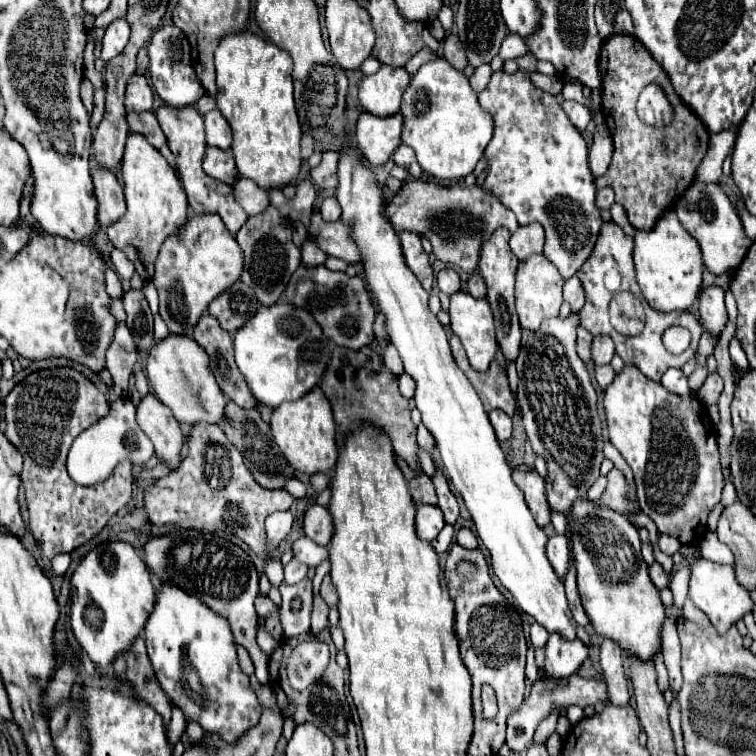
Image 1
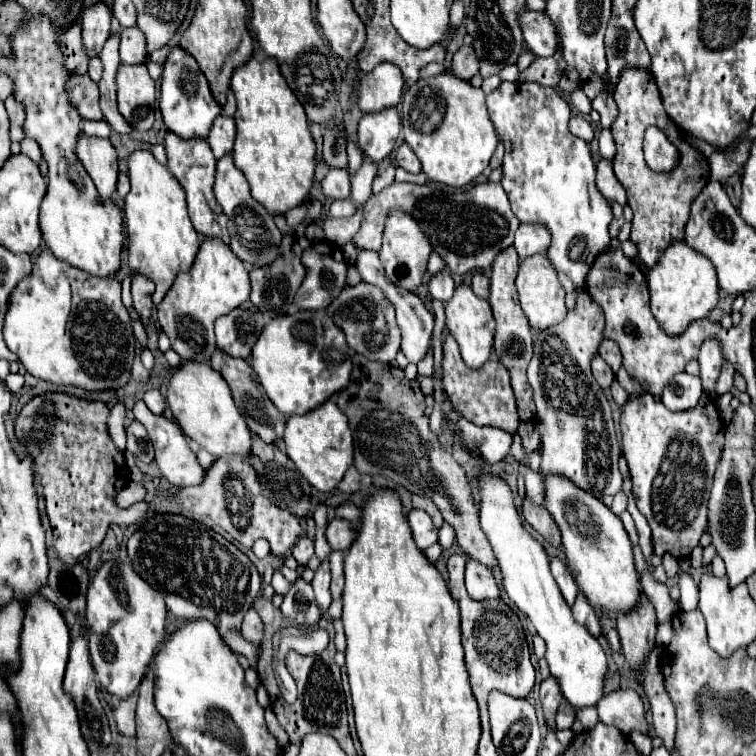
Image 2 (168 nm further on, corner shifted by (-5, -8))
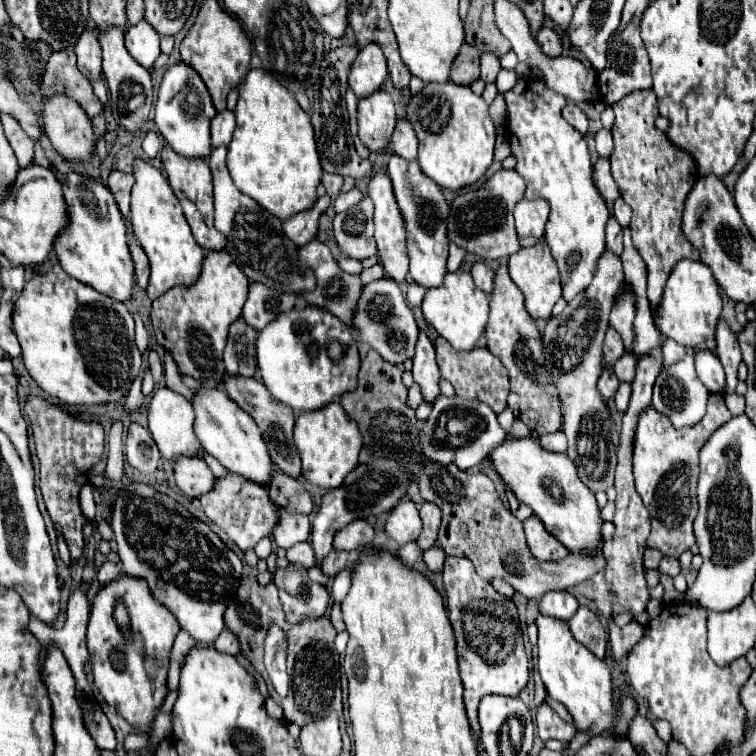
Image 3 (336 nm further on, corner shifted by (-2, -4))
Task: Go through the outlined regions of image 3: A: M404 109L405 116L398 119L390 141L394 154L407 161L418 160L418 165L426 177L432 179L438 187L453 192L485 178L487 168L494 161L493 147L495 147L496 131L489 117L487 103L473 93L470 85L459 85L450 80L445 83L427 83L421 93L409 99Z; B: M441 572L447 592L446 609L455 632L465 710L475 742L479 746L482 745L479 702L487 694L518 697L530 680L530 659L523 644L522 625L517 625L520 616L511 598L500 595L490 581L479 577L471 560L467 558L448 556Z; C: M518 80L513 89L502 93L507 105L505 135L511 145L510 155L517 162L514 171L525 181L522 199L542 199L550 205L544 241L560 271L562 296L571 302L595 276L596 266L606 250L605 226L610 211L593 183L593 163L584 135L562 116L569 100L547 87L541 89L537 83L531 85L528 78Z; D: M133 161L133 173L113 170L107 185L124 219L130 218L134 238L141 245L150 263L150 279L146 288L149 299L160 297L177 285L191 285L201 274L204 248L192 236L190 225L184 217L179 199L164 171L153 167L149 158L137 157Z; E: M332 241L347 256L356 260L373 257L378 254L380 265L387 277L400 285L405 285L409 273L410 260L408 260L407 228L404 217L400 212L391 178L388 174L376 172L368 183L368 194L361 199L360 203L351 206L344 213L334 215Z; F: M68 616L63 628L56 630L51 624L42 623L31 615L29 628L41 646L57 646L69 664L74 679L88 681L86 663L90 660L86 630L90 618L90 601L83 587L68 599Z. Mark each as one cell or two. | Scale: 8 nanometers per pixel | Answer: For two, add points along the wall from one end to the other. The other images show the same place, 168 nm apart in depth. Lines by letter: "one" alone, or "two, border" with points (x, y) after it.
A: two, border (405, 117), (414, 131), (417, 140), (418, 159)
B: one
C: one
D: two, border (132, 173), (134, 182), (129, 193), (130, 217)
E: two, border (368, 194), (373, 203), (373, 238), (378, 253)
F: one

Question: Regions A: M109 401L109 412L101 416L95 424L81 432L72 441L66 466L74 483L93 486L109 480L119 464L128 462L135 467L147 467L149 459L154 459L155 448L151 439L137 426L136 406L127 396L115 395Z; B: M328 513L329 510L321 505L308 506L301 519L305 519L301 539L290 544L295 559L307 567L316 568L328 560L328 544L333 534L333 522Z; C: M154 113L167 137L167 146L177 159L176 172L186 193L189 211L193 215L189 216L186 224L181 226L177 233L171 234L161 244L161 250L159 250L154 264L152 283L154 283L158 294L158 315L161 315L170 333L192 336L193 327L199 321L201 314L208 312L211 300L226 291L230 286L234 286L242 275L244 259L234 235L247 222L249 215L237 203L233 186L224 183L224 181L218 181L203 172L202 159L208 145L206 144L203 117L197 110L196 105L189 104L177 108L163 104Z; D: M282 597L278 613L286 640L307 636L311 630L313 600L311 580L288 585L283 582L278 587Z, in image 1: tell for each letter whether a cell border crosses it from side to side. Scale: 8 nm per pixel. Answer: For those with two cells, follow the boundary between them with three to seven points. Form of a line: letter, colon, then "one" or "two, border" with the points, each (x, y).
A: one
B: two, border (301, 534), (306, 535), (317, 544), (327, 546)
C: two, border (193, 214), (215, 213), (233, 235)
D: one

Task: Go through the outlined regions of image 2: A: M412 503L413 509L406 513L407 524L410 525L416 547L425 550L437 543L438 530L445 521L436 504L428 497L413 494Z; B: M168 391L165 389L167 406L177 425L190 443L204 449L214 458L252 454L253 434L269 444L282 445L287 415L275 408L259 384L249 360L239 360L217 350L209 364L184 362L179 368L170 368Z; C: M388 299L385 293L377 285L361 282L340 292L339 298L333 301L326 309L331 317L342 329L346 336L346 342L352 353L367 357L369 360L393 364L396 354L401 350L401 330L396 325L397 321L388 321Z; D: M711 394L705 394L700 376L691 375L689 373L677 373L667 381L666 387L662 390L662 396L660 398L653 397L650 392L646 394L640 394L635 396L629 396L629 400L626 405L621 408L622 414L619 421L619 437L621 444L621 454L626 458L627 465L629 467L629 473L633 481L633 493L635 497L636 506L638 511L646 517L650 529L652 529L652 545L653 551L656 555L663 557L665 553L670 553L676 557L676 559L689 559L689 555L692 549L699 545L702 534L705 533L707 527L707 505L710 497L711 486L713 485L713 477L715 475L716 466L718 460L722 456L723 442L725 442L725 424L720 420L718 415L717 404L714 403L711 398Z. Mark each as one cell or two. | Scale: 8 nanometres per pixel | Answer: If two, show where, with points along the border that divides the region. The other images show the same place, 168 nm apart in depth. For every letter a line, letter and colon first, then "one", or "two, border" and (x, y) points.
A: two, border (413, 508), (419, 508), (424, 511), (438, 529)
B: two, border (209, 364), (226, 383), (243, 420), (253, 433)
C: one
D: two, border (704, 393), (694, 408), (689, 408), (685, 411), (671, 410), (659, 398)

